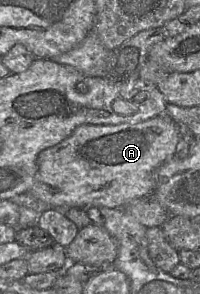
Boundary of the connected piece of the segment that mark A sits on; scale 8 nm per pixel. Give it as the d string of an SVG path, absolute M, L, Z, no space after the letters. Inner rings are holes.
M165 114L139 123L80 125L68 138L39 153L34 182L26 193L54 209L121 208L132 200L153 193L158 168L175 155L184 133L183 128Z

